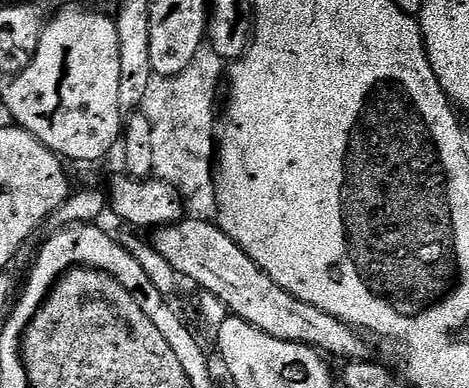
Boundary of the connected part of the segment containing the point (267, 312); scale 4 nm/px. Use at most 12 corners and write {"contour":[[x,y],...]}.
{"contour":[[215,222],[150,242],[231,314],[333,360],[369,358],[357,328],[274,285]]}

